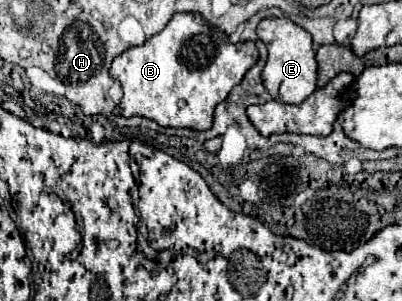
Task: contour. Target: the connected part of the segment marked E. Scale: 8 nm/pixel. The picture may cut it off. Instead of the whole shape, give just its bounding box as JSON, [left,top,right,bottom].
[258,18,318,104]

